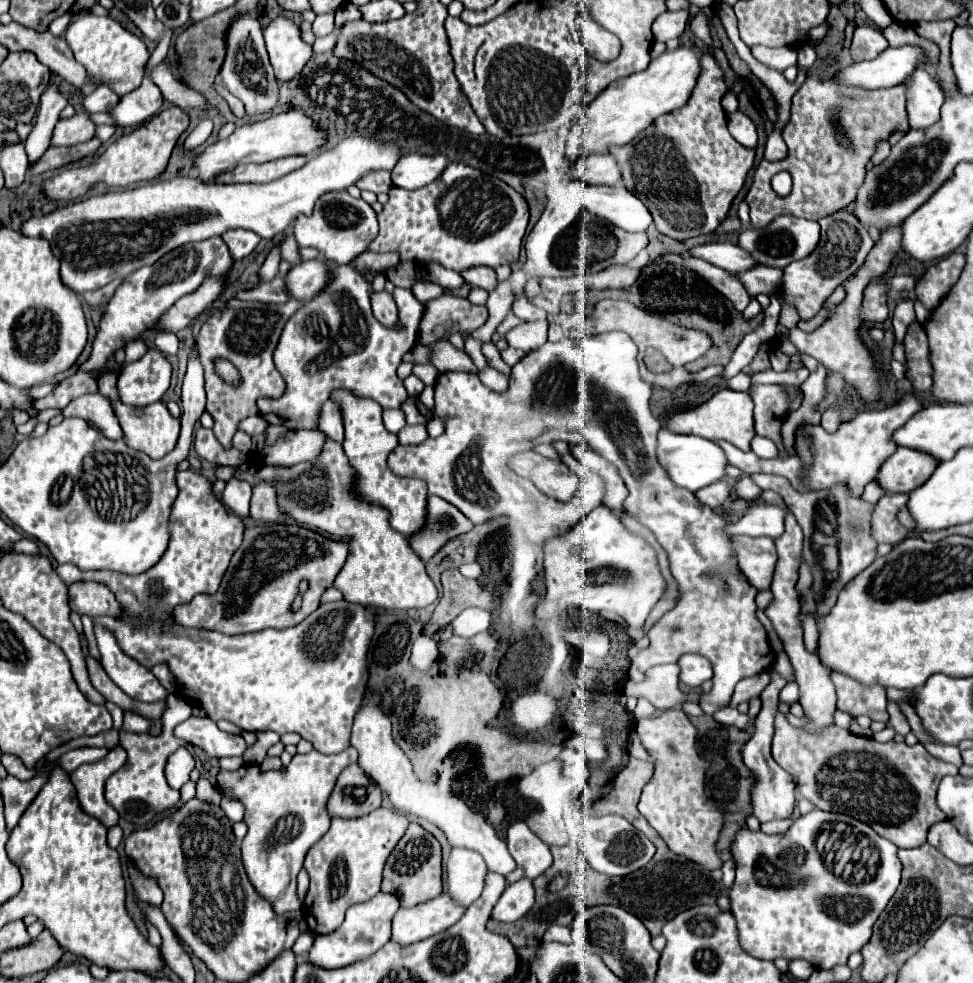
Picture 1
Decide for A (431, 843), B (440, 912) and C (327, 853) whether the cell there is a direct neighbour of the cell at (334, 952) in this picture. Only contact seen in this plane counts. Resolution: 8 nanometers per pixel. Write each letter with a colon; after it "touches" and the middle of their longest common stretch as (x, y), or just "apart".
A: touches (393, 894)
B: touches (391, 923)
C: touches (345, 913)

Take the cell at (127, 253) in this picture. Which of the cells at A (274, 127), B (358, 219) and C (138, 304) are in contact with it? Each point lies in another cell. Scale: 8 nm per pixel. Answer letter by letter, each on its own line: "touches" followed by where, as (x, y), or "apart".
A: touches (207, 182)
B: touches (315, 205)
C: touches (171, 251)

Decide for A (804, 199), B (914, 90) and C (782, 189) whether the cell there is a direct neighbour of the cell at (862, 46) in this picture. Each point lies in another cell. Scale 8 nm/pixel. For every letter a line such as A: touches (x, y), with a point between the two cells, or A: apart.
A: touches (851, 55)
B: apart
C: apart

